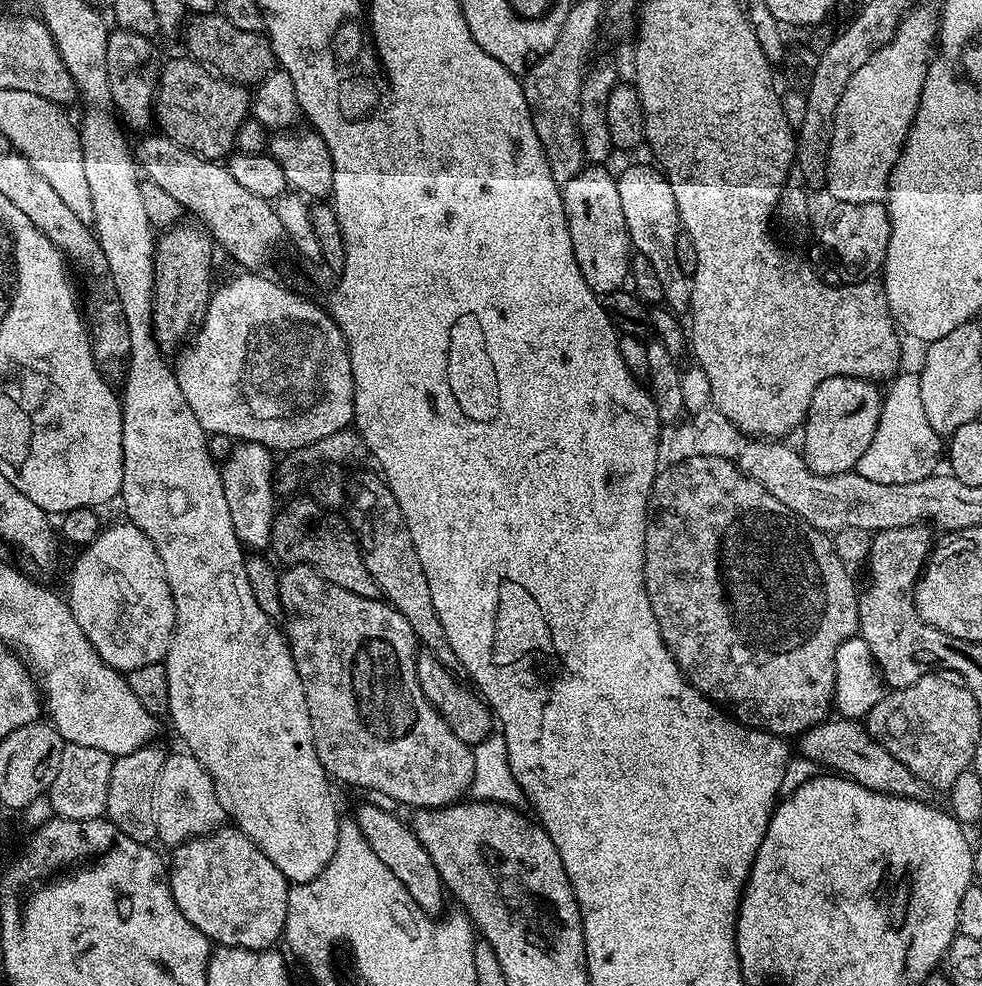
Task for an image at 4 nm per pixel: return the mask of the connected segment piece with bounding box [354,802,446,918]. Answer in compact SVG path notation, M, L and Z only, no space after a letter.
M369 802L363 804L354 813L354 819L356 825L362 830L370 850L374 850L374 854L378 854L378 859L390 869L390 874L394 874L394 878L398 878L398 882L406 886L406 894L410 894L410 898L418 902L418 906L427 916L439 917L445 911L444 879L438 874L438 866L434 866L434 861L422 846L422 842L418 842L411 827L405 821L403 824L396 812L387 812Z

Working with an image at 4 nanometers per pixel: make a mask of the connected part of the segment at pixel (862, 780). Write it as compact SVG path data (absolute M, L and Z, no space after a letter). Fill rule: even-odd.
M825 719L804 731L798 740L799 755L810 758L823 769L846 776L875 792L884 792L887 796L920 798L925 795L926 788L920 779L909 768L902 766L902 762L898 762L898 758L894 758L884 744L879 744L860 720L832 719Z

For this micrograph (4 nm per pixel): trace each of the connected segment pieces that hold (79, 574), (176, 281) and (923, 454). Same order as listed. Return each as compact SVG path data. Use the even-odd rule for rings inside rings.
M123 523L113 528L105 527L100 537L81 551L84 553L72 568L72 581L68 584L66 599L72 607L74 618L78 618L78 626L82 626L82 634L90 638L102 662L126 674L138 666L161 663L167 657L176 625L176 607L166 582L162 558L158 558L158 550L154 550L154 542L150 542L150 538L142 534L138 526Z
M181 222L175 228L161 231L156 242L154 258L156 294L152 297L152 329L156 335L156 343L164 350L176 347L179 349L195 333L204 321L214 291L214 283L212 284L214 241L199 223L191 223Z
M917 371L899 373L894 379L894 383L889 392L885 393L881 401L879 424L876 427L874 438L866 448L866 453L862 454L856 464L855 471L867 478L870 482L880 482L883 485L904 485L910 481L920 481L933 475L937 471L937 464L942 460L944 454L944 444L942 438L930 426L927 421L925 406L922 403L921 378Z

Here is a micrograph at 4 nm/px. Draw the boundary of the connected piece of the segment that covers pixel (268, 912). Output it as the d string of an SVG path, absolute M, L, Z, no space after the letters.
M221 826L215 832L205 836L195 836L184 844L175 845L176 852L170 856L170 871L168 885L174 894L174 902L190 922L202 934L208 936L213 945L225 948L249 948L255 952L273 947L275 940L279 941L284 934L286 922L286 906L288 905L288 890L290 881L258 850L258 846L246 834L235 826Z

